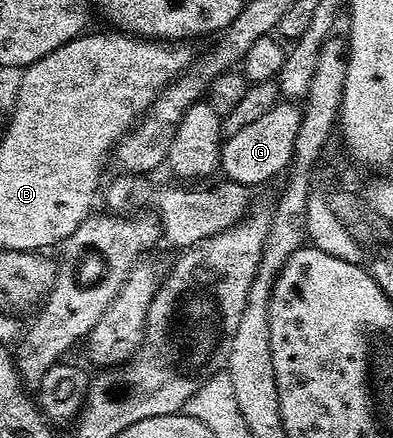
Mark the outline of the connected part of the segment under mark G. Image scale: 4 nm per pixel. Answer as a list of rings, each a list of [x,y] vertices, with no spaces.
[[[278,101],[271,113],[263,113],[251,125],[239,129],[239,133],[228,136],[221,145],[220,174],[228,182],[241,183],[253,189],[256,183],[265,183],[284,172],[292,164],[295,149],[295,133],[299,133],[301,107],[293,101]]]

